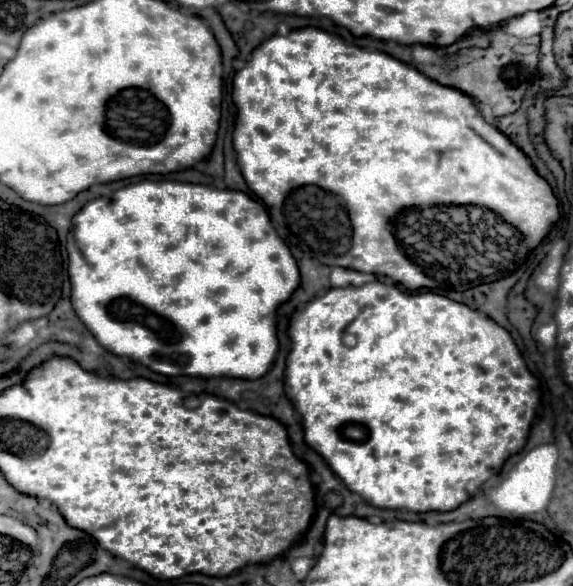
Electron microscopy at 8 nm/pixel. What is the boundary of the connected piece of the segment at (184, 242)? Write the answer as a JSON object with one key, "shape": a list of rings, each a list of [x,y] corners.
{"shape":[[[142,180],[130,184],[112,194],[112,198],[96,198],[88,202],[80,214],[72,218],[72,228],[67,236],[68,274],[72,282],[72,308],[78,318],[82,312],[84,326],[94,334],[94,338],[112,354],[128,356],[136,362],[142,362],[150,370],[164,376],[198,376],[198,378],[262,378],[274,364],[278,354],[278,336],[276,336],[276,310],[280,304],[288,302],[300,286],[300,270],[292,258],[288,246],[280,240],[270,224],[270,216],[262,202],[250,198],[238,190],[218,190],[204,184],[186,184],[174,180]]]}

